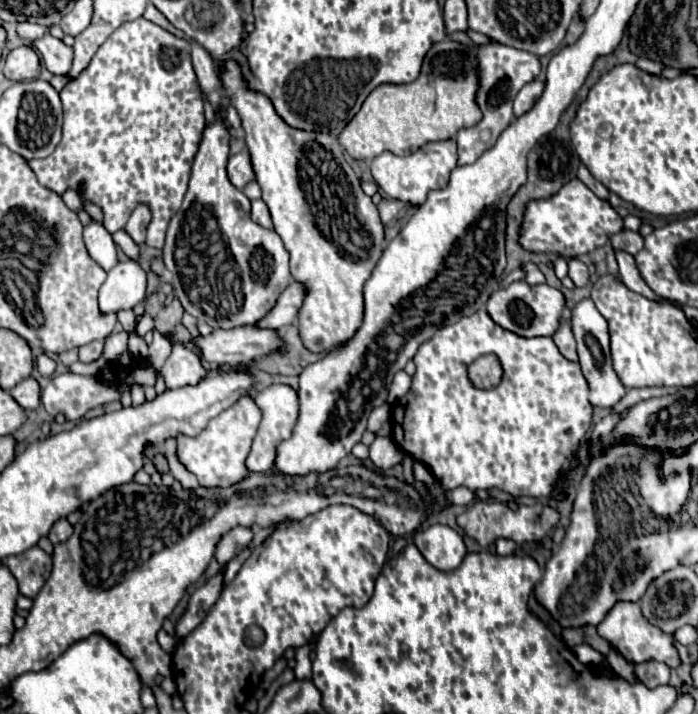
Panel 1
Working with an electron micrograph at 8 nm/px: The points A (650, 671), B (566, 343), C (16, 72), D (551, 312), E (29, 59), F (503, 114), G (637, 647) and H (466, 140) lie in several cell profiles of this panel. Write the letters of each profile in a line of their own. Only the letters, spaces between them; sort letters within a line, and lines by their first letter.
A
B
C E
D
F H
G

